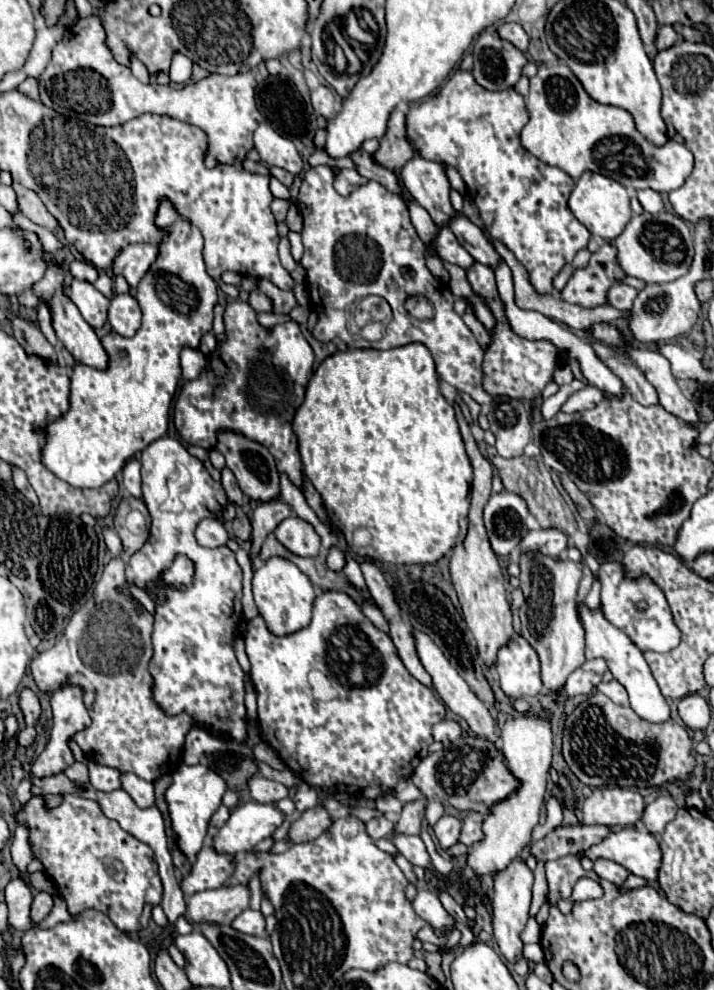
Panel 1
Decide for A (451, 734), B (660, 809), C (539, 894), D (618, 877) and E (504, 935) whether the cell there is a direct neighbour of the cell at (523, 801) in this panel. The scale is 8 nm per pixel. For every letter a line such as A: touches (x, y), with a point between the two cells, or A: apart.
A: apart
B: apart
C: apart
D: apart
E: touches (505, 866)

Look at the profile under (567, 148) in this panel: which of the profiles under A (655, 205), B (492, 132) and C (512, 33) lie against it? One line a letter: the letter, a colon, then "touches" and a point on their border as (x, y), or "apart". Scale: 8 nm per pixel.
A: touches (650, 188)
B: touches (534, 154)
C: apart

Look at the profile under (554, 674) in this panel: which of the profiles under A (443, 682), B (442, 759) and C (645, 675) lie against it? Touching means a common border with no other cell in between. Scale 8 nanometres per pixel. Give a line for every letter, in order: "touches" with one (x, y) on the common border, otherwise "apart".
A: apart
B: apart
C: touches (584, 631)

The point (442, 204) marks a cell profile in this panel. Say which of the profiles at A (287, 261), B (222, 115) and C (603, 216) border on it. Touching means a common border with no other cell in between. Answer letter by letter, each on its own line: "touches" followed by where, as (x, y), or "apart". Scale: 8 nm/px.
A: apart
B: apart
C: apart

